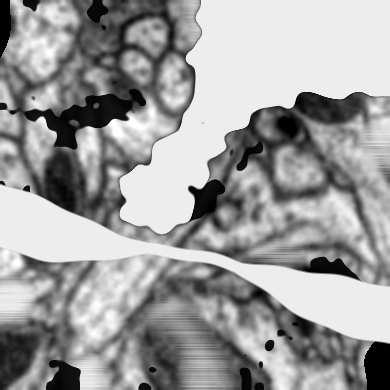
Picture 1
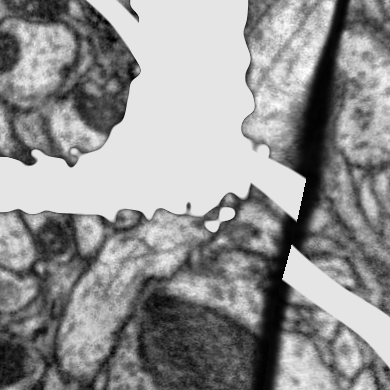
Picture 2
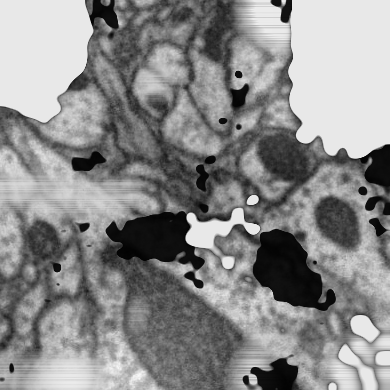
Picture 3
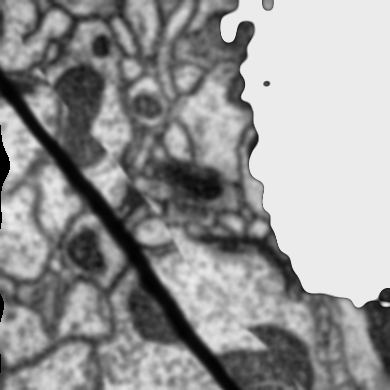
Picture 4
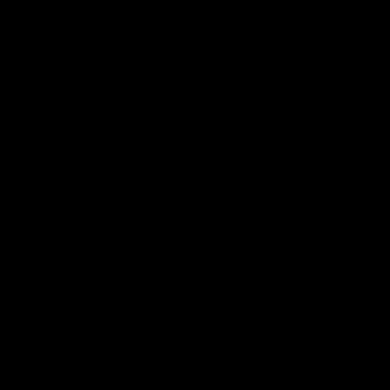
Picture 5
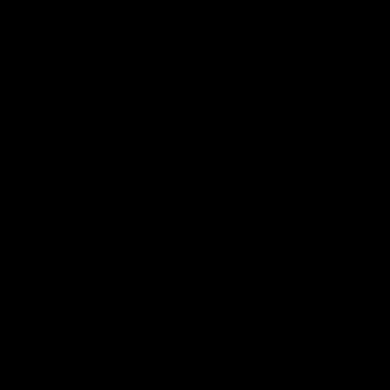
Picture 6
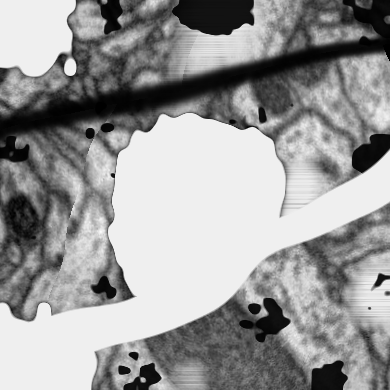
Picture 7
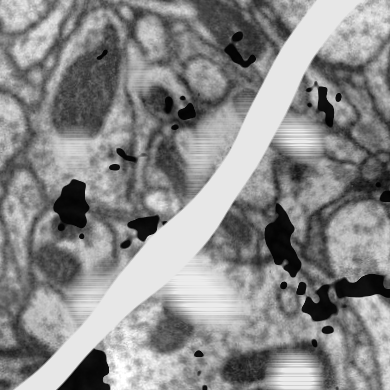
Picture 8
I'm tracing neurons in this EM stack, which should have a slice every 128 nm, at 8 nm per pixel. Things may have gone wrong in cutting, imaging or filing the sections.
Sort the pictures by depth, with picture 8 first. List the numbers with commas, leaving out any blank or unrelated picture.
8, 4, 3, 7, 2, 1

